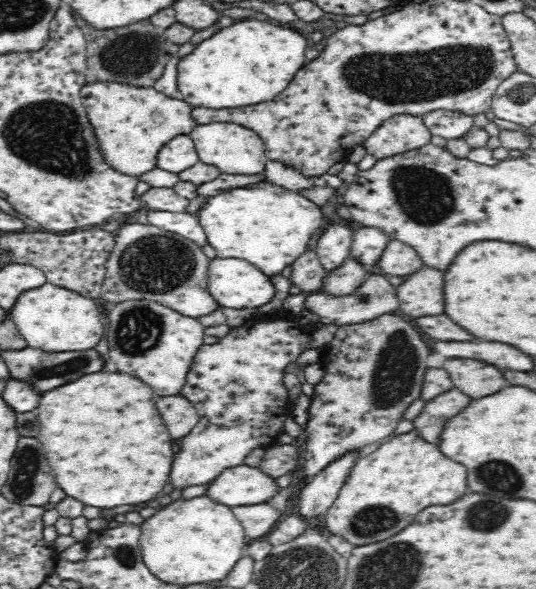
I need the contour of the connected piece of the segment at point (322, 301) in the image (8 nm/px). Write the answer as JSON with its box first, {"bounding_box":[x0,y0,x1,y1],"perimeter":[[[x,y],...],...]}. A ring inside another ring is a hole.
{"bounding_box":[304,273,400,328],"perimeter":[[[367,273],[365,281],[351,293],[333,294],[325,291],[311,293],[311,297],[307,297],[304,303],[304,309],[309,307],[309,311],[317,313],[320,324],[334,325],[337,328],[353,325],[377,317],[382,313],[393,313],[398,309],[400,305],[397,289],[398,287],[392,285],[383,275],[369,275]]]}

